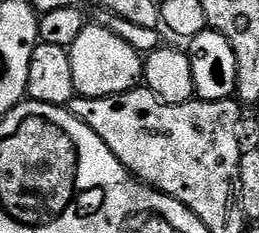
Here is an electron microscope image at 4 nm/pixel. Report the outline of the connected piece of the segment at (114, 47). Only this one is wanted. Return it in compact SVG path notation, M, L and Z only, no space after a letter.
M96 22L86 23L83 34L75 38L69 49L71 74L75 74L75 86L79 96L118 96L130 88L138 87L143 76L143 56L123 38L111 34Z

